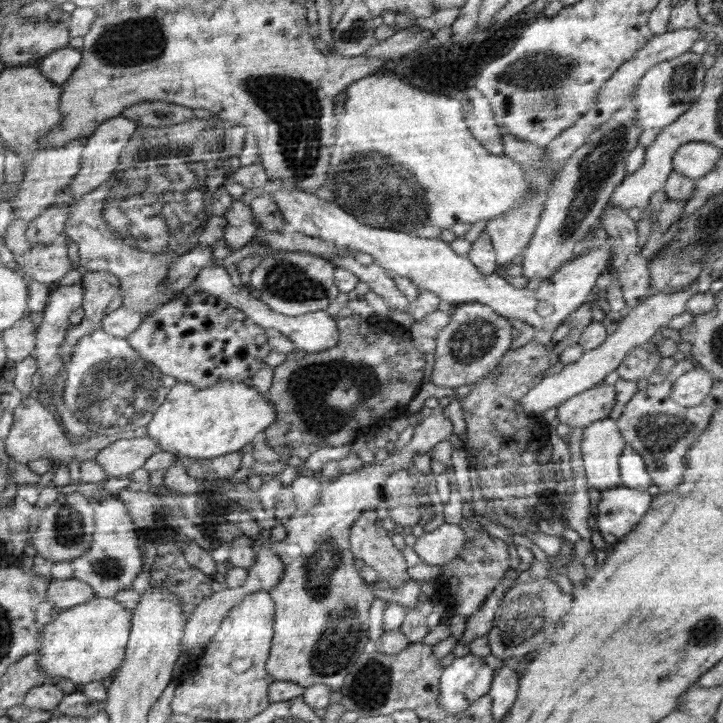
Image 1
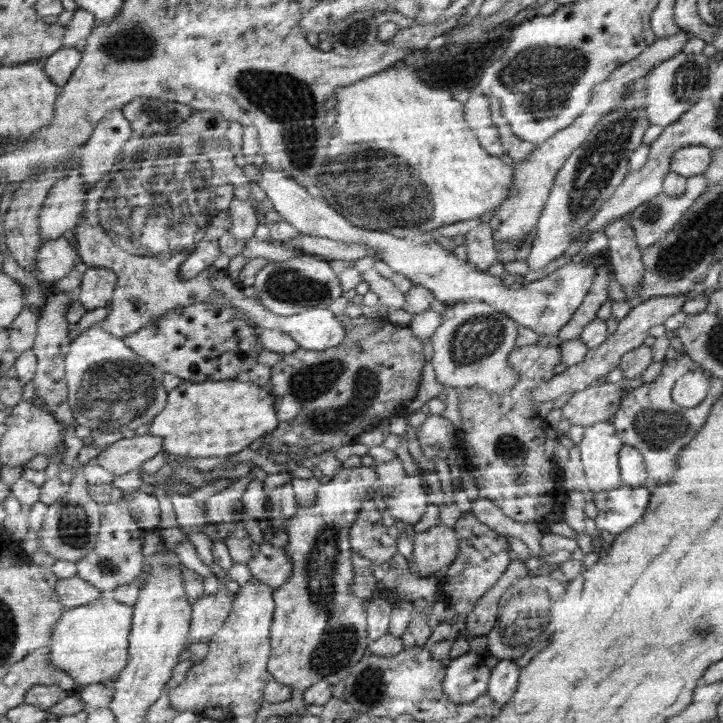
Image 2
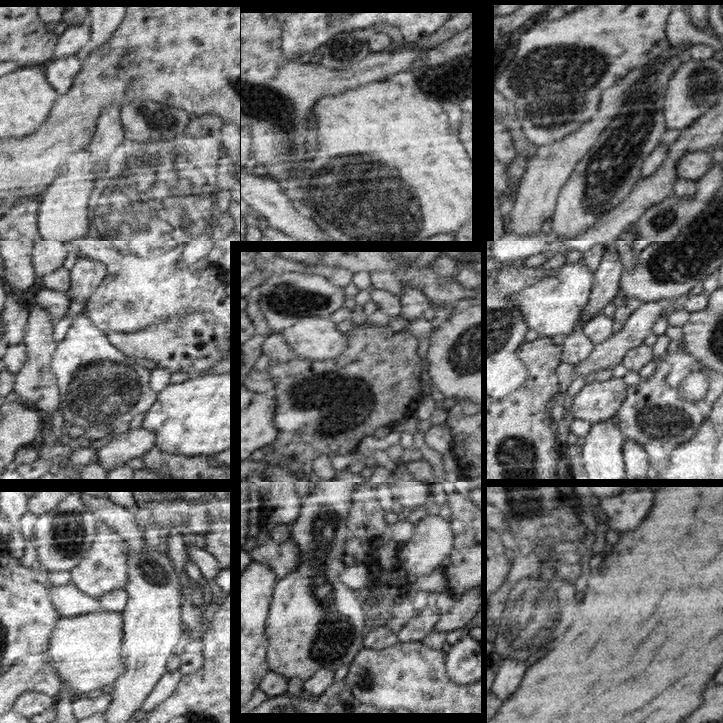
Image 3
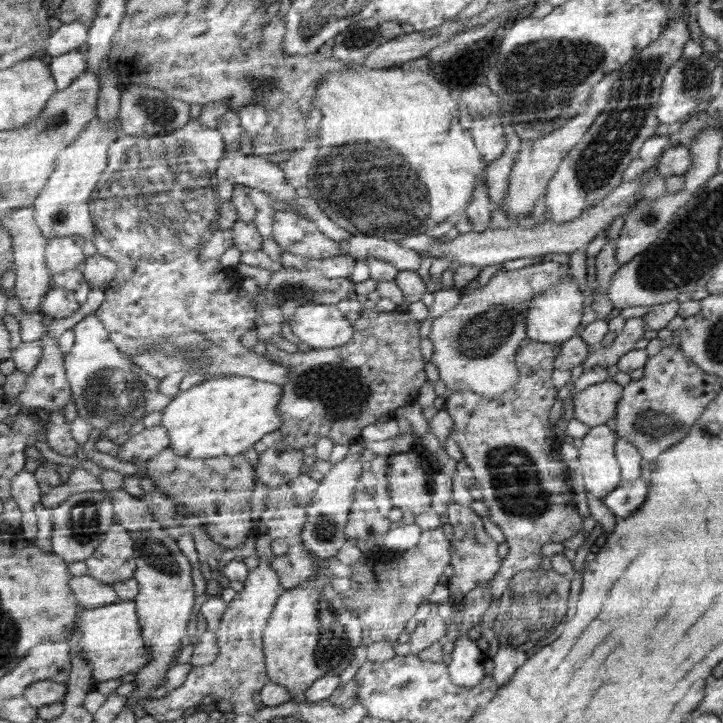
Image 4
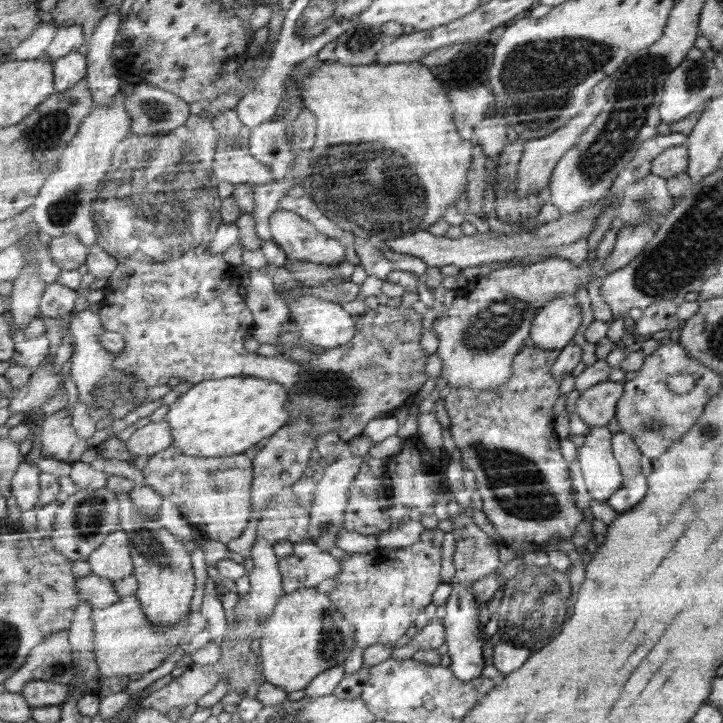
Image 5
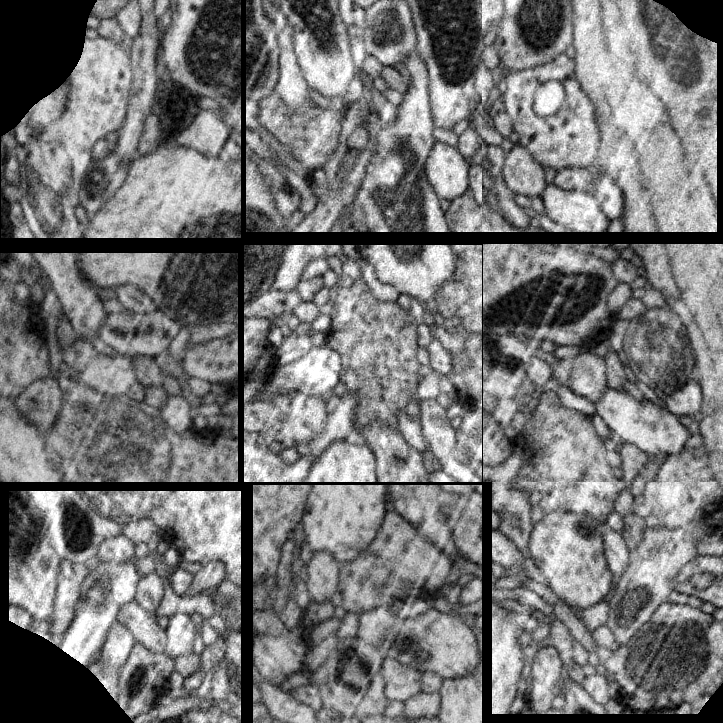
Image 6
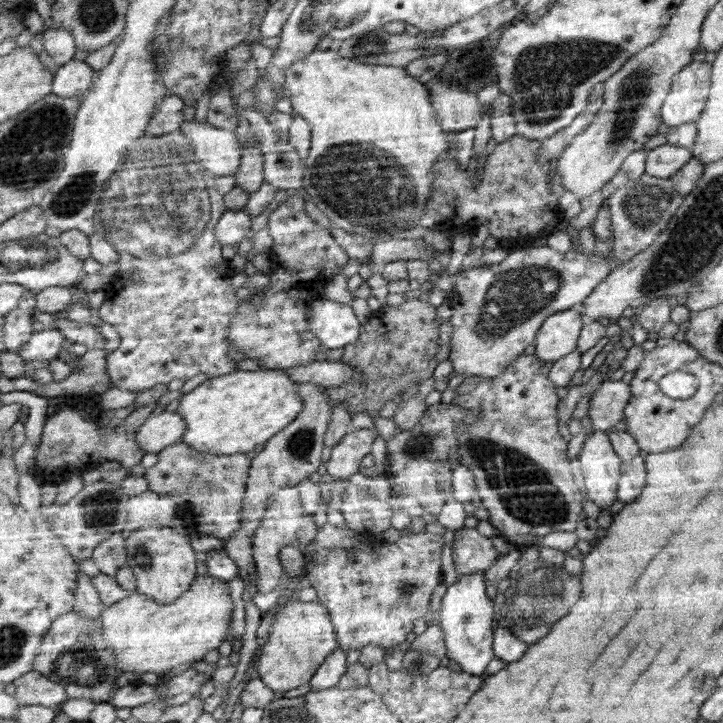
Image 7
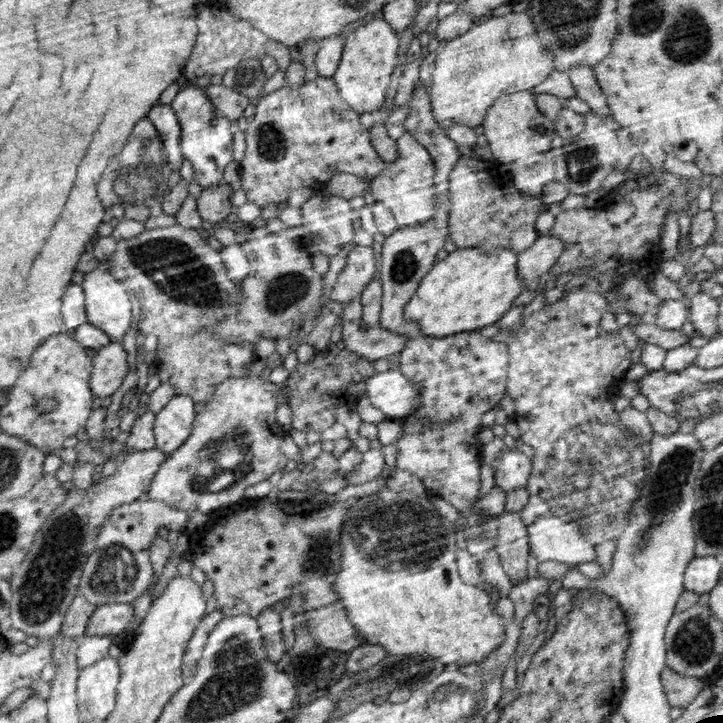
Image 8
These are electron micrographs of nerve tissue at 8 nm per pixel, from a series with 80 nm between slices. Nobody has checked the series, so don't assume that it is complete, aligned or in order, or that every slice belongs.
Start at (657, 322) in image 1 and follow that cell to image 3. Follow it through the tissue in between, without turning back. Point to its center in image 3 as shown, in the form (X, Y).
(609, 354)

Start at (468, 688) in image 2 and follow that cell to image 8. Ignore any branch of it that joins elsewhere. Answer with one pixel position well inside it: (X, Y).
(206, 141)

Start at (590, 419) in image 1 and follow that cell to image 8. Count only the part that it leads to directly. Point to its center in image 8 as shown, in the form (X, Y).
(108, 372)

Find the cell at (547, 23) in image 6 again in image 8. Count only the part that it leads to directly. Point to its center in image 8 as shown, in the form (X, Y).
(0, 468)

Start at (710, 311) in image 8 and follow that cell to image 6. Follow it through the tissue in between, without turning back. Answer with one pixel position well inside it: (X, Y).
(145, 626)

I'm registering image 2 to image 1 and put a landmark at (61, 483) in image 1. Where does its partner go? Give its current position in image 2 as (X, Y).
(61, 483)

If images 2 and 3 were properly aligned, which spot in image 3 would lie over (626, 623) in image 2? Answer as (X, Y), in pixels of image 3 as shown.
(631, 627)

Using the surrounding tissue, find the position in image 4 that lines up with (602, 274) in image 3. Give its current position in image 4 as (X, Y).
(598, 277)

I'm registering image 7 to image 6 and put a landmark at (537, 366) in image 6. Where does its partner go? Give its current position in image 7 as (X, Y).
(456, 509)

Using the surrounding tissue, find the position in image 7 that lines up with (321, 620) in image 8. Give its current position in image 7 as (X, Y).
(455, 117)

